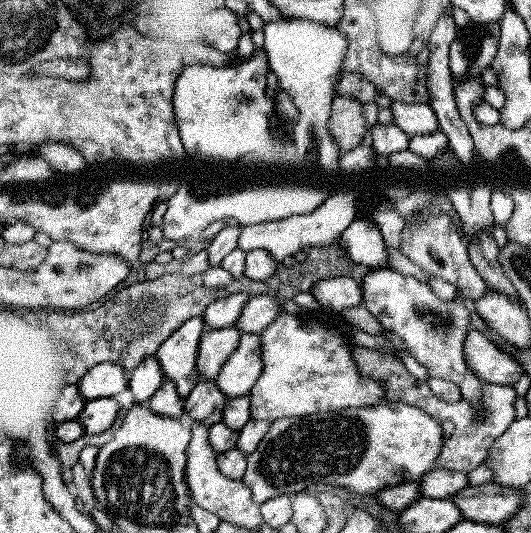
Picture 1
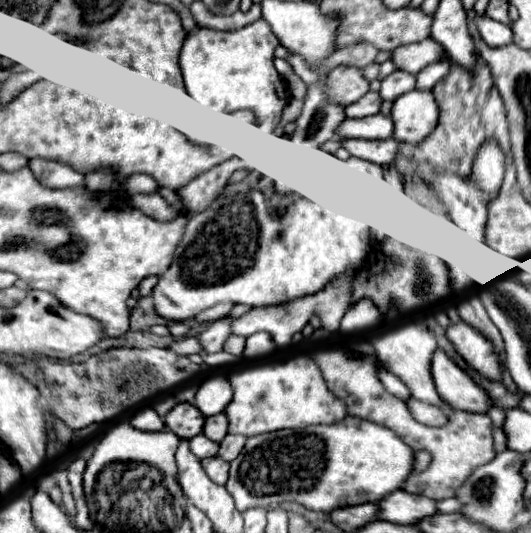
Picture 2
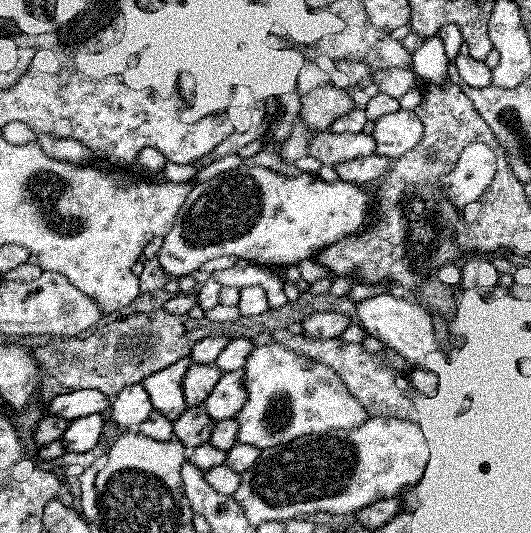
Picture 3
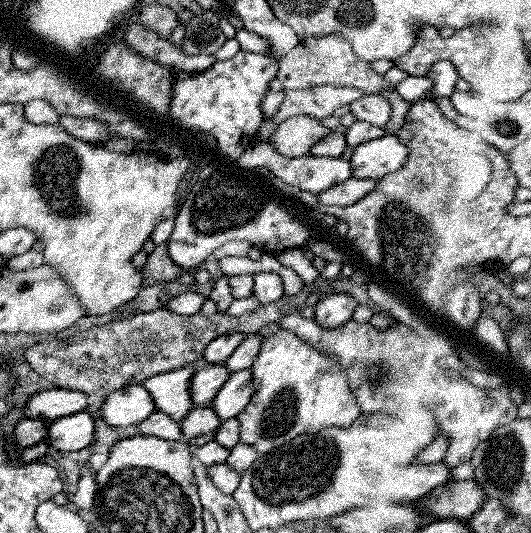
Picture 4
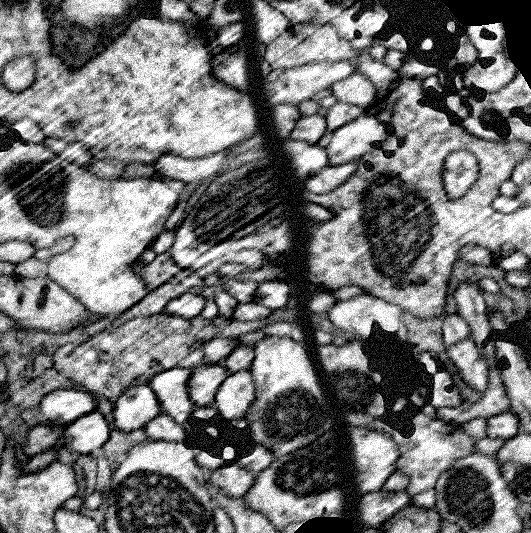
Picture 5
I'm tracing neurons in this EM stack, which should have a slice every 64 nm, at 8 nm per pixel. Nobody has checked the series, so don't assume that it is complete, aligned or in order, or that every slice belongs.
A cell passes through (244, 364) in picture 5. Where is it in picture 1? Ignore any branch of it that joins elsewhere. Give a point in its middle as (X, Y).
(260, 311)

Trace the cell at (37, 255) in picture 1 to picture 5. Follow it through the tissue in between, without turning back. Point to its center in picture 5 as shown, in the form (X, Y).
(31, 268)

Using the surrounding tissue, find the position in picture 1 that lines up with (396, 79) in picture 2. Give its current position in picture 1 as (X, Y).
(387, 133)

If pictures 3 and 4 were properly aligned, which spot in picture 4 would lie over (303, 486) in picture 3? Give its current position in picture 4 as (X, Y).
(293, 488)

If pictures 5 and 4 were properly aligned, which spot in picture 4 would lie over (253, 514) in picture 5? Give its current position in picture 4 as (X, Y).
(234, 519)

